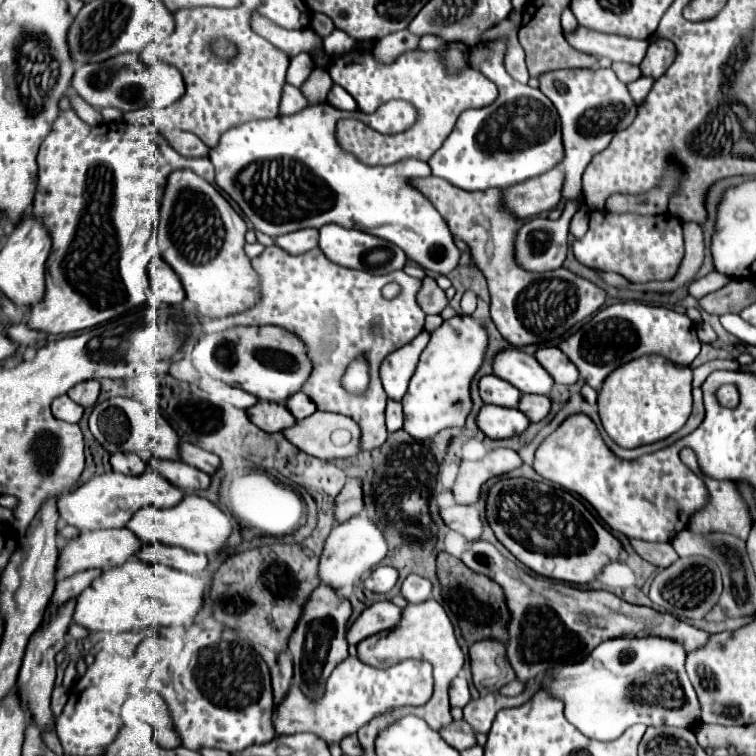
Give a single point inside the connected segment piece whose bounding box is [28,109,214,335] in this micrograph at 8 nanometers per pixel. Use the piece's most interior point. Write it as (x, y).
(99, 188)

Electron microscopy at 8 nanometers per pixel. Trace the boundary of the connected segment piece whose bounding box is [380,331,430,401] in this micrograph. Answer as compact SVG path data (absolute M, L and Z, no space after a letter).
M422 331L408 345L386 355L384 363L380 365L380 379L382 379L384 391L390 399L400 401L404 397L404 393L408 389L408 381L416 371L418 357L424 351L424 347L428 345L428 339L430 339L430 335L426 331Z

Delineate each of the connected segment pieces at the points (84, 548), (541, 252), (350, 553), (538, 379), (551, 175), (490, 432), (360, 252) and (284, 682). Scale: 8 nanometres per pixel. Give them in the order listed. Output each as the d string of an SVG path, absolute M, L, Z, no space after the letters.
M126 527L86 531L86 533L82 531L76 539L70 541L68 547L60 547L56 573L58 573L58 577L72 577L74 573L80 573L80 571L86 571L86 569L116 567L116 565L122 565L124 561L128 561L130 557L134 557L142 545L144 543L140 539L136 539L136 535Z
M568 201L564 213L556 221L542 219L542 217L524 221L524 225L520 227L520 231L516 235L516 261L528 271L552 271L552 269L562 267L566 253L568 253L568 225L570 225L570 219L576 213L576 209L578 209L576 203Z
M356 515L350 521L340 523L330 531L318 563L320 581L332 587L338 595L346 597L350 589L358 585L364 579L364 575L370 573L386 557L386 551L388 551L388 545L380 527L366 515Z
M514 347L502 349L494 355L492 371L496 377L512 383L520 393L548 395L554 385L554 379L532 355Z
M560 167L550 169L536 179L512 185L504 191L504 205L518 219L528 219L544 211L552 211L562 201L564 173Z
M482 405L482 409L476 415L476 425L490 439L506 439L516 433L522 433L530 425L530 421L518 409Z
M324 225L320 229L320 245L318 247L322 249L322 253L332 263L338 263L338 265L344 265L344 267L350 267L350 269L360 269L360 271L366 271L366 273L372 273L372 275L386 275L386 273L398 271L406 265L404 251L400 247L396 247L394 243L372 237L364 231L344 229L340 225Z
M282 651L278 655L276 666L270 670L270 674L274 703L278 705L284 699L284 695L286 695L286 691L290 687L290 681L292 681L292 659L290 659L288 653Z

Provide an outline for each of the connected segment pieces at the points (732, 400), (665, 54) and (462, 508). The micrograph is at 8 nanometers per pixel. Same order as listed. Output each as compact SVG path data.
M724 385L724 387L720 387L716 395L718 395L720 405L724 405L724 407L734 409L734 407L738 405L738 389L736 389L734 385Z
M658 39L656 43L650 43L646 57L640 63L642 75L658 79L666 73L666 69L674 63L674 59L676 59L674 43L668 41L668 39Z
M454 505L454 507L442 507L440 515L452 531L458 531L468 541L476 541L482 533L482 519L474 505Z

